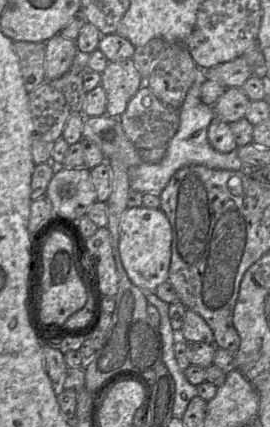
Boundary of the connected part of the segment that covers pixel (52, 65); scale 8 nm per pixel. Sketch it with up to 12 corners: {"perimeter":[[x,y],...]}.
{"perimeter":[[46,41],[45,81],[61,78],[78,55],[75,41]]}

